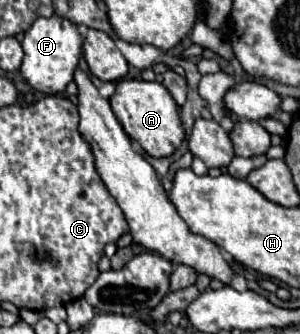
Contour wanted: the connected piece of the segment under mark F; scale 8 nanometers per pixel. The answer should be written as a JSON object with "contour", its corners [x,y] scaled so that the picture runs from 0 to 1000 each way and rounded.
{"contour":[[[130,51],[77,105],[70,141],[83,153],[77,189],[63,201],[77,237],[130,278],[143,284],[203,284],[230,243],[243,243],[243,213],[263,189],[270,165],[270,111],[257,99],[257,81],[210,57],[210,51]]]}

